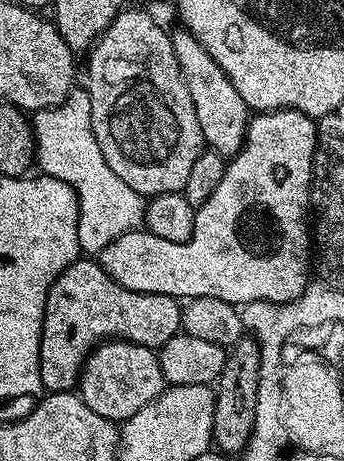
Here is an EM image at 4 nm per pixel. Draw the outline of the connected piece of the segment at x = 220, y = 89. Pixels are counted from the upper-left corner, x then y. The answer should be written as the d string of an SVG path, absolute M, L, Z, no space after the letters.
M175 30L170 40L172 49L176 49L176 61L180 61L184 85L188 85L192 105L196 105L196 121L200 121L203 144L220 156L234 156L246 141L246 125L252 118L251 108L246 106L244 97L236 93L236 85L228 81L224 69L220 69L220 65L208 57L208 49L204 49L204 45L200 45L190 31Z

